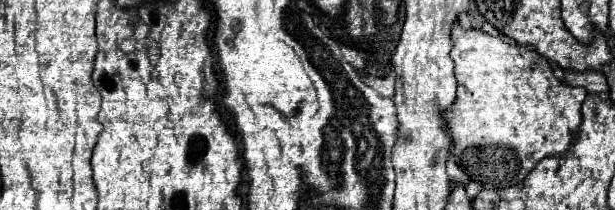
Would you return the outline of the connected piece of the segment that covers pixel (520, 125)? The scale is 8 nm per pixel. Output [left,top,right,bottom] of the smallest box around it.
[445,24,587,188]

